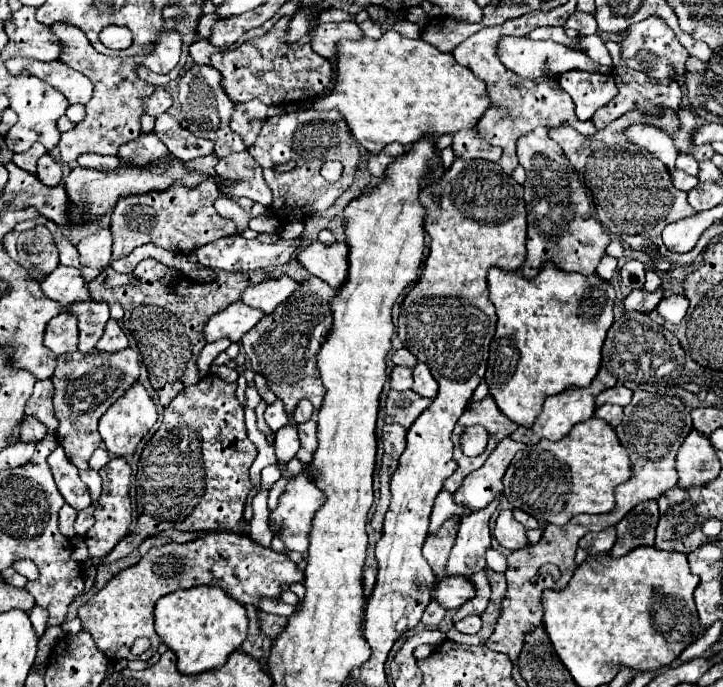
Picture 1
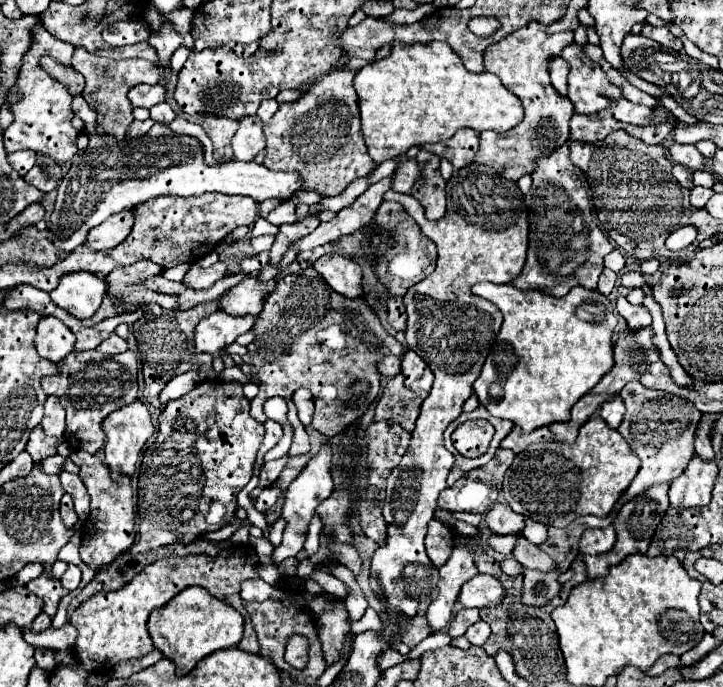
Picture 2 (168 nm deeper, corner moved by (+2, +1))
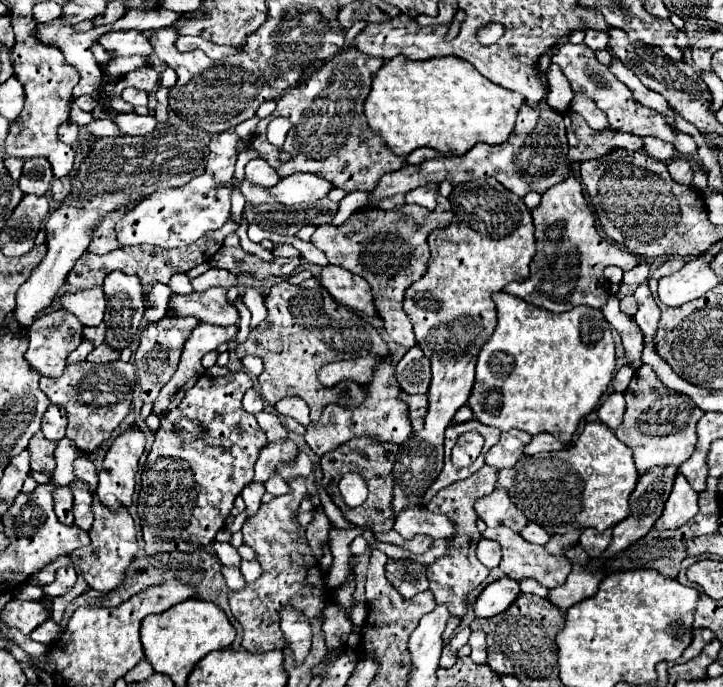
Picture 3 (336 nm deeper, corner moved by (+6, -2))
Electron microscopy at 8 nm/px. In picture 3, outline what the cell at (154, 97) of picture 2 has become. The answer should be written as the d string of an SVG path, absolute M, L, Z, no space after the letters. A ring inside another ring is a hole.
M125 88L121 92L121 98L133 106L147 106L149 98L147 98L147 92L145 90L137 90L137 88Z

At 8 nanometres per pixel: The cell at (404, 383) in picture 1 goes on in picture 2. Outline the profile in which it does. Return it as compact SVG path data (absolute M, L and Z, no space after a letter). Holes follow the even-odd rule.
M383 357L381 361L377 361L377 371L385 377L395 377L401 373L401 359L399 357Z

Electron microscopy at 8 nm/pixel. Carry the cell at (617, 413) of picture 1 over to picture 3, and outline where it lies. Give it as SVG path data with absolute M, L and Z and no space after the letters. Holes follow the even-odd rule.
M617 392L609 394L609 396L605 398L605 402L603 402L603 404L599 406L599 410L597 410L599 420L601 420L605 426L609 426L611 430L615 430L615 428L621 424L623 414L625 414L625 398L623 398L623 394L617 394Z

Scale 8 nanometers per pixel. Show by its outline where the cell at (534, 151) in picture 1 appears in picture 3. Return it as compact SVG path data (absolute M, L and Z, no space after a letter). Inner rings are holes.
M567 162L567 168L569 176L549 188L541 196L541 204L531 210L537 252L531 260L529 278L523 282L511 282L503 288L503 292L519 296L525 302L535 304L539 308L547 308L551 312L567 312L577 304L601 308L609 296L609 286L603 278L603 268L611 264L625 270L637 266L635 254L611 246L599 236L595 226L595 214L591 212L583 196L583 186L575 178L571 162Z

